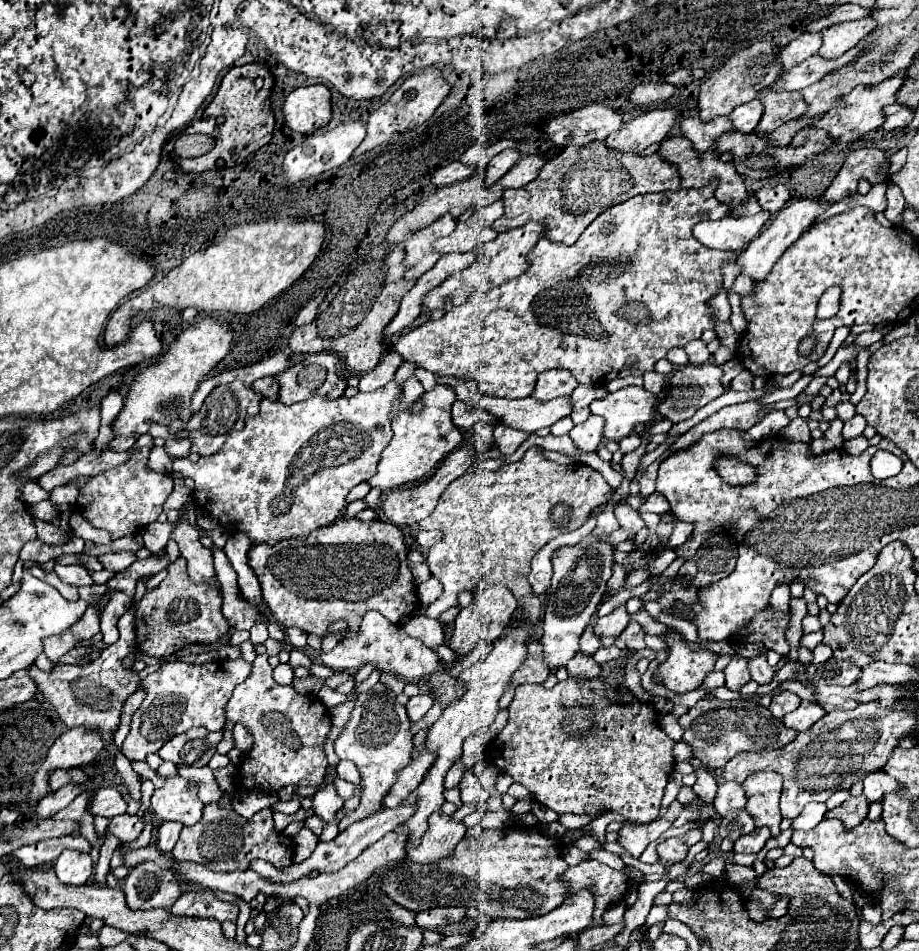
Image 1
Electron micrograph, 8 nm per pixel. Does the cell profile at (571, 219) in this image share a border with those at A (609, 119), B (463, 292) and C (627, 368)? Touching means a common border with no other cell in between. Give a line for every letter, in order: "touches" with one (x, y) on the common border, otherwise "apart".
A: touches (584, 144)
B: touches (525, 224)
C: touches (605, 210)

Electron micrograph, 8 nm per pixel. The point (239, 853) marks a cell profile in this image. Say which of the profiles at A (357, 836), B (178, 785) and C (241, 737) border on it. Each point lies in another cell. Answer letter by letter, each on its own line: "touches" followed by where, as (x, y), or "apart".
A: touches (270, 863)
B: touches (199, 819)
C: apart

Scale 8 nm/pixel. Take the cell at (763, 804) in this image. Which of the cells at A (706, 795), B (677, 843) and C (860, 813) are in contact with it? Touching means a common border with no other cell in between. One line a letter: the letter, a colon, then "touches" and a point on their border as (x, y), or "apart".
A: apart
B: apart
C: apart

